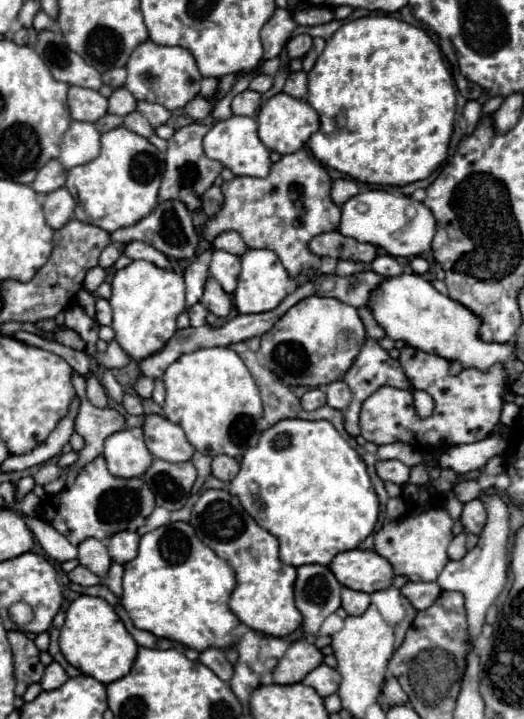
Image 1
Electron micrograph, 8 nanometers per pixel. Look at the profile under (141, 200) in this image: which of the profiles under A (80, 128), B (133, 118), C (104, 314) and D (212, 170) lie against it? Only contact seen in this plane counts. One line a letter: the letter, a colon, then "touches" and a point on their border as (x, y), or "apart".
A: touches (92, 159)
B: touches (135, 132)
C: apart
D: touches (163, 175)

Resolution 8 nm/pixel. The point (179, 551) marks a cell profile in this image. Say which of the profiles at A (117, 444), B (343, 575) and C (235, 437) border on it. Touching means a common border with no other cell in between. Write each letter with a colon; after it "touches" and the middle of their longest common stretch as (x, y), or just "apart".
A: apart
B: apart
C: apart

